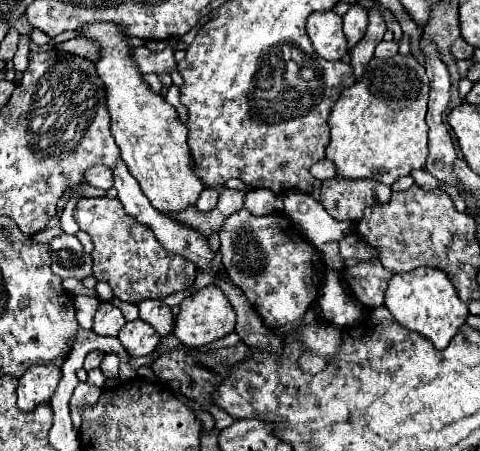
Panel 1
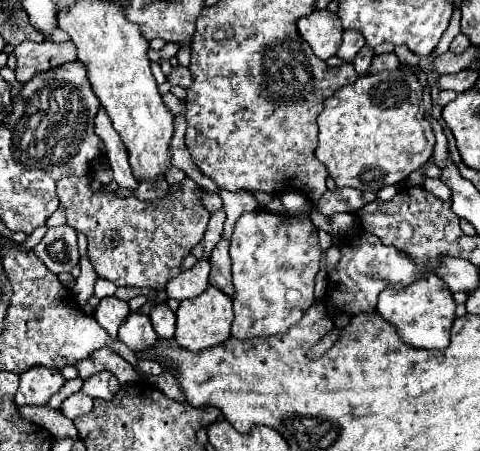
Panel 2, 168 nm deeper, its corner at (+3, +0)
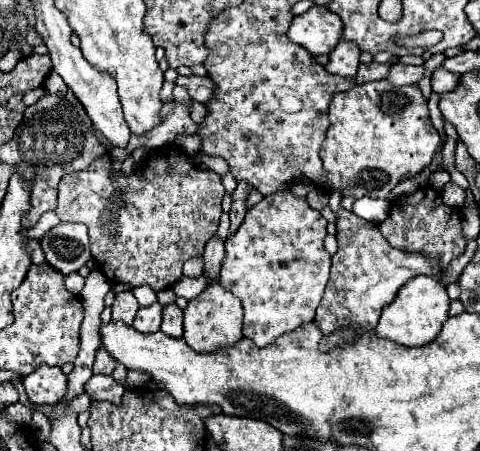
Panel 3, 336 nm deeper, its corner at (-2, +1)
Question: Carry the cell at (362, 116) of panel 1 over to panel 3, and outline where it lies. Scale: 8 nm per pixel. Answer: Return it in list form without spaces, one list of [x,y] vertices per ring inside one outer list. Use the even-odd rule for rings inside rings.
[[[384,80],[356,84],[346,92],[336,92],[330,100],[330,126],[326,132],[326,142],[320,150],[320,158],[324,160],[322,182],[328,184],[328,192],[340,192],[342,196],[388,198],[396,184],[416,176],[430,164],[440,142],[440,134],[428,116],[428,102],[416,84],[392,86]]]

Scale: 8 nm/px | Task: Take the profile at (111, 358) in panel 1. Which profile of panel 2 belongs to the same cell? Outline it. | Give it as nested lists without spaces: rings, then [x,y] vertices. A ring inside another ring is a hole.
[[[99,371],[85,381],[83,391],[93,399],[113,399],[113,395],[119,391],[119,381],[111,371]]]

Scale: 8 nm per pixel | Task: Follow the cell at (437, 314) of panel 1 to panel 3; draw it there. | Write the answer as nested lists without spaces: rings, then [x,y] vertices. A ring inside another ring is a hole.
[[[414,276],[398,290],[396,298],[382,310],[376,334],[380,338],[388,338],[404,346],[428,344],[438,336],[442,324],[448,320],[448,306],[450,298],[446,294],[446,288],[438,280],[434,280],[432,276]]]

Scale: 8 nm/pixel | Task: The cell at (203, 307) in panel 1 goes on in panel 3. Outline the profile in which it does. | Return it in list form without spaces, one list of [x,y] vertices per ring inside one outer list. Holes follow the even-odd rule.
[[[218,282],[208,284],[204,292],[188,302],[184,310],[184,340],[196,352],[216,352],[222,346],[232,346],[242,338],[242,302]]]

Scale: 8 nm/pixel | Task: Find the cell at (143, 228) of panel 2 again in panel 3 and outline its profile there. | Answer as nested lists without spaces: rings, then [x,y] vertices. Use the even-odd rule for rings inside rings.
[[[178,144],[152,150],[132,176],[114,174],[108,154],[98,156],[82,172],[66,174],[58,184],[58,208],[56,214],[66,222],[80,222],[88,226],[90,250],[96,266],[110,282],[130,282],[132,286],[148,284],[160,292],[182,278],[182,264],[190,258],[202,256],[206,242],[216,234],[222,214],[224,186],[216,172],[200,170],[198,164]]]

